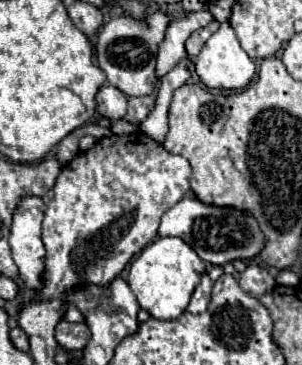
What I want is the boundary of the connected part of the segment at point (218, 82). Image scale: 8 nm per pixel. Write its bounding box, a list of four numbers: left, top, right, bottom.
[195,23,255,89]

